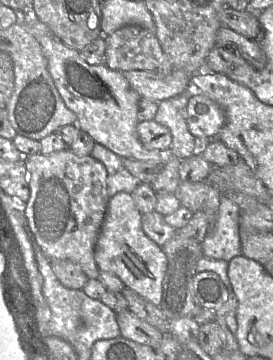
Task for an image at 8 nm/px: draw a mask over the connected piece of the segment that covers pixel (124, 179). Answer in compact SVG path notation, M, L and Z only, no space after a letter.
M95 143L91 157L101 162L107 170L108 197L119 192L131 194L141 183L123 165L122 158L101 144Z

